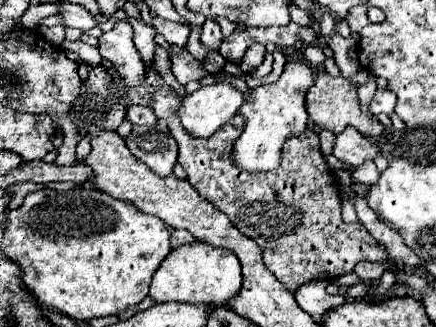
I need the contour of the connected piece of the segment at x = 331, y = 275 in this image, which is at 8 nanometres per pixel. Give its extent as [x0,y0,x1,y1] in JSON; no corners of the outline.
[152,84,404,292]

